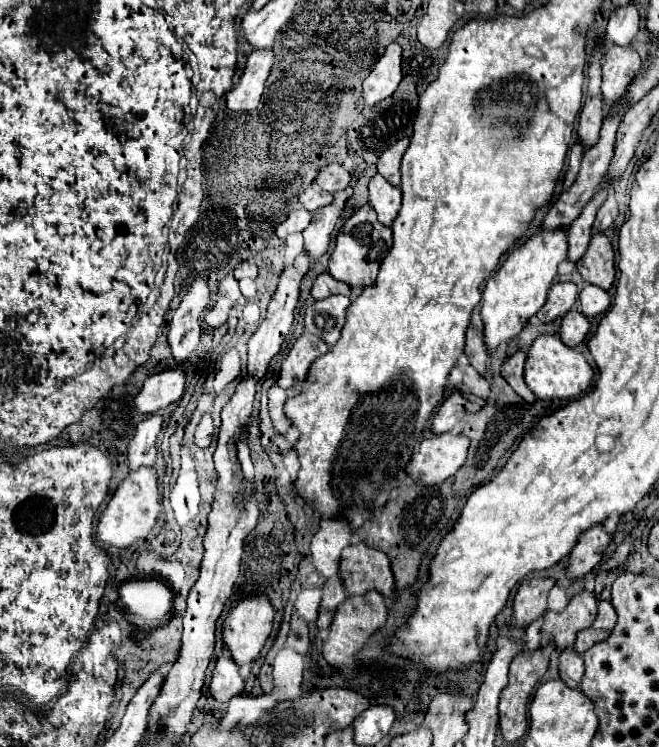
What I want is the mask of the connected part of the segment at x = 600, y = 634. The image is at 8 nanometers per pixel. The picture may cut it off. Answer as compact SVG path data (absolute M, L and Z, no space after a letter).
M589 627L589 629L583 629L583 631L577 633L577 641L575 641L573 649L575 649L579 655L583 655L593 643L603 641L607 635L609 635L609 631L595 631L595 629L591 629L591 627Z

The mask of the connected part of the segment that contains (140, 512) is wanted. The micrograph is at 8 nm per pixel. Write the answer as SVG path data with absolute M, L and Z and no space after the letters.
M139 467L137 471L129 473L115 489L113 497L109 499L107 507L103 509L99 517L95 537L103 545L129 547L135 541L141 541L149 535L153 525L157 523L159 511L161 511L161 497L159 497L159 487L157 487L157 473L153 467Z

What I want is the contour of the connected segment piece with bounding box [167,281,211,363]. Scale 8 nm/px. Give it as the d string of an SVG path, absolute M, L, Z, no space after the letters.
M195 281L171 317L167 341L177 363L183 363L199 345L199 319L209 305L209 293L205 281Z

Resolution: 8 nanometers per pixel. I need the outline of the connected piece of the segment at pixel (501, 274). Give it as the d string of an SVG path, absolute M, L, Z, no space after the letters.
M563 229L535 233L527 243L513 249L505 263L491 275L483 291L481 319L483 319L483 339L489 351L495 351L501 343L517 337L531 315L535 315L547 301L547 291L557 275L557 265L567 259L567 235Z

